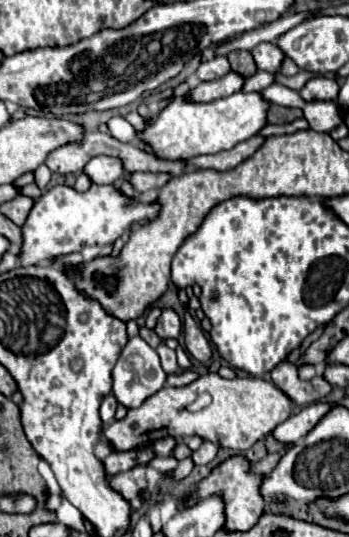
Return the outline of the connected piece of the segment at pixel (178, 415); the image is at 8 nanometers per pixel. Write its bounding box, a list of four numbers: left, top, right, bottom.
[103,373,291,451]

